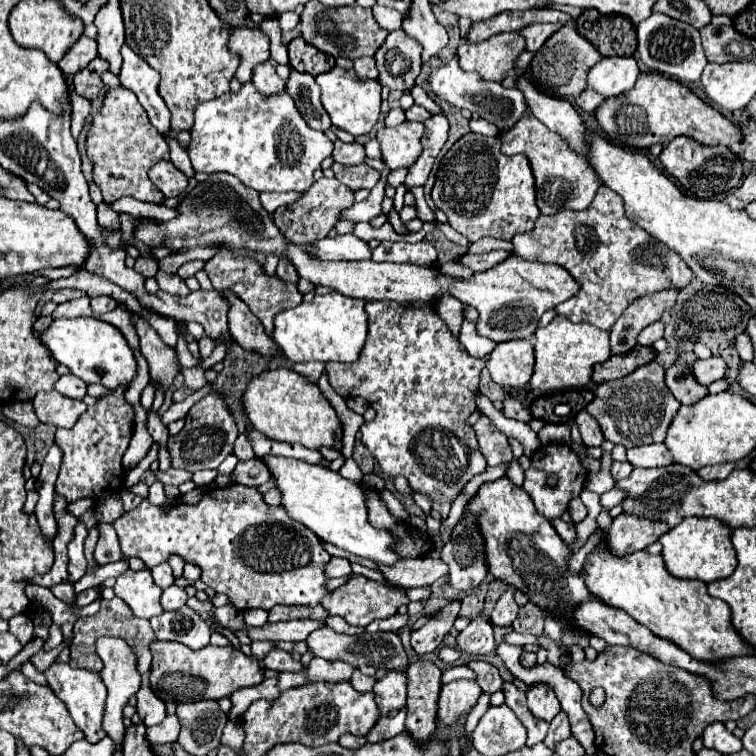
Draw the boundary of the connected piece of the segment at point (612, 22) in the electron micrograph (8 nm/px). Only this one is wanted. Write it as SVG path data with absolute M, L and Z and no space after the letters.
M585 9L575 19L575 29L603 57L629 57L637 49L635 25L621 15L599 15L595 9Z

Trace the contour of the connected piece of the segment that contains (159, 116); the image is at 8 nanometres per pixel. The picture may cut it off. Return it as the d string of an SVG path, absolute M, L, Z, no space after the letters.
M127 45L121 47L121 57L123 57L123 67L121 67L121 75L119 81L123 87L131 89L139 103L145 107L153 127L163 135L163 137L171 137L175 139L181 149L189 147L189 131L181 131L181 133L173 133L169 127L169 109L165 105L165 101L161 101L159 93L157 93L157 71L151 69L149 65L145 65L145 61L141 61L141 57L137 57Z

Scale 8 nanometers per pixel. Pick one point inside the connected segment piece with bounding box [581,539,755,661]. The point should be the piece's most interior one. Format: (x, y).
(681, 610)

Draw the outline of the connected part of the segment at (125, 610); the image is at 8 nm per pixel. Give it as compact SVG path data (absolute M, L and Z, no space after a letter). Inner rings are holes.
M115 597L111 601L101 599L101 609L93 617L79 617L75 621L75 637L73 637L71 647L69 647L69 651L71 651L69 665L71 667L79 667L79 669L87 669L87 671L93 671L93 673L99 673L101 659L95 653L95 639L103 637L103 635L125 639L133 647L133 651L137 653L137 661L139 661L137 669L139 669L141 677L149 675L149 669L151 669L151 651L149 651L149 645L155 641L153 629L151 629L151 625L149 625L147 619L135 617L131 613L131 609L119 597Z

